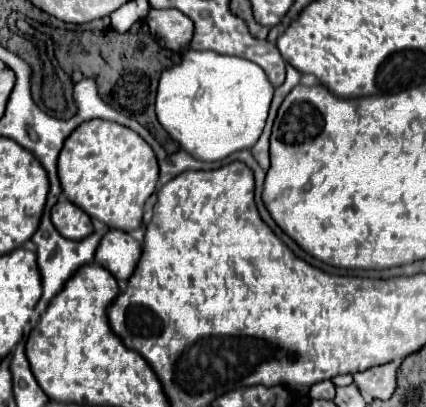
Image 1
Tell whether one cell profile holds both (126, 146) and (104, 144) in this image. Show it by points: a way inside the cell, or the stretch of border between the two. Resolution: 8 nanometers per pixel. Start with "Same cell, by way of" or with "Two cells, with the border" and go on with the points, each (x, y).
Same cell, by way of (115, 149)

